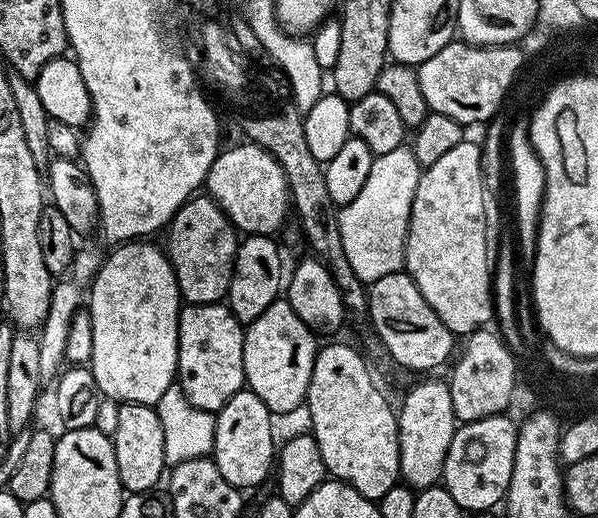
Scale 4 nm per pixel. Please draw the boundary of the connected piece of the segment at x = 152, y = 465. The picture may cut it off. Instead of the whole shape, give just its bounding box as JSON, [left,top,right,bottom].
[111,404,167,493]

